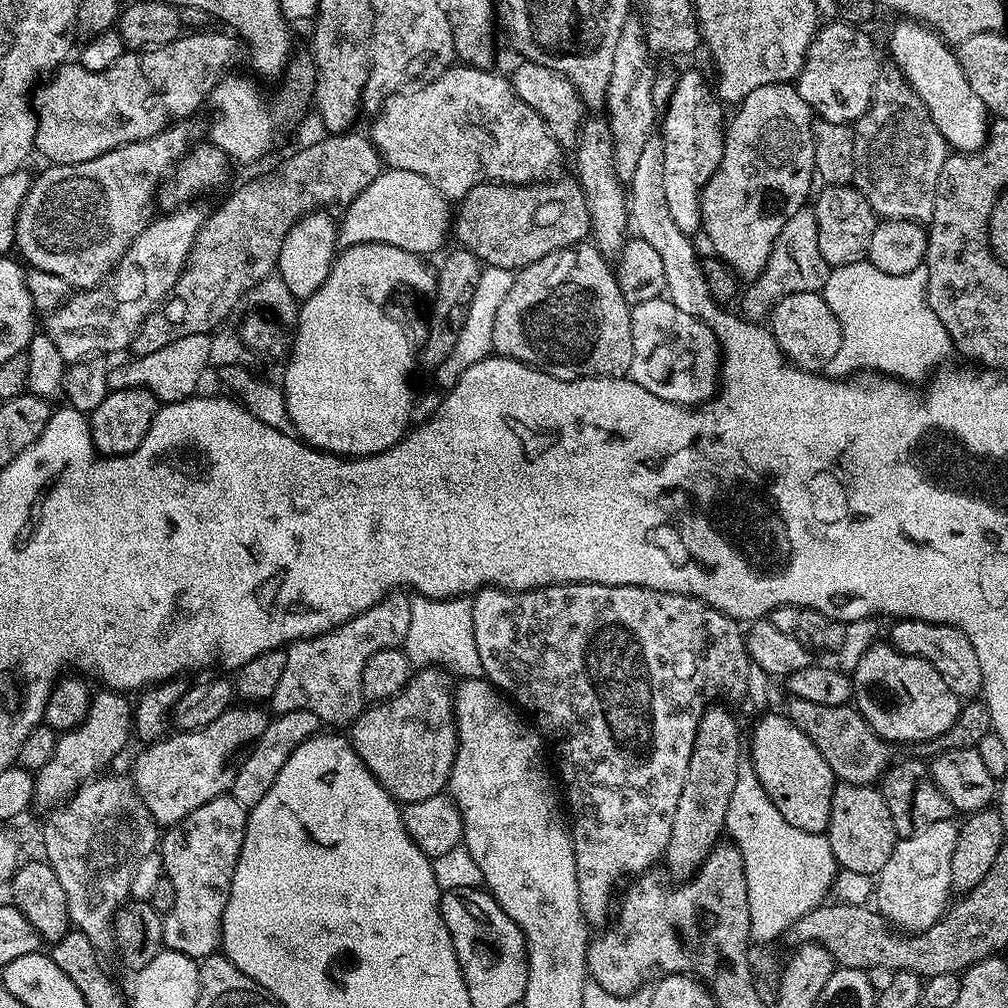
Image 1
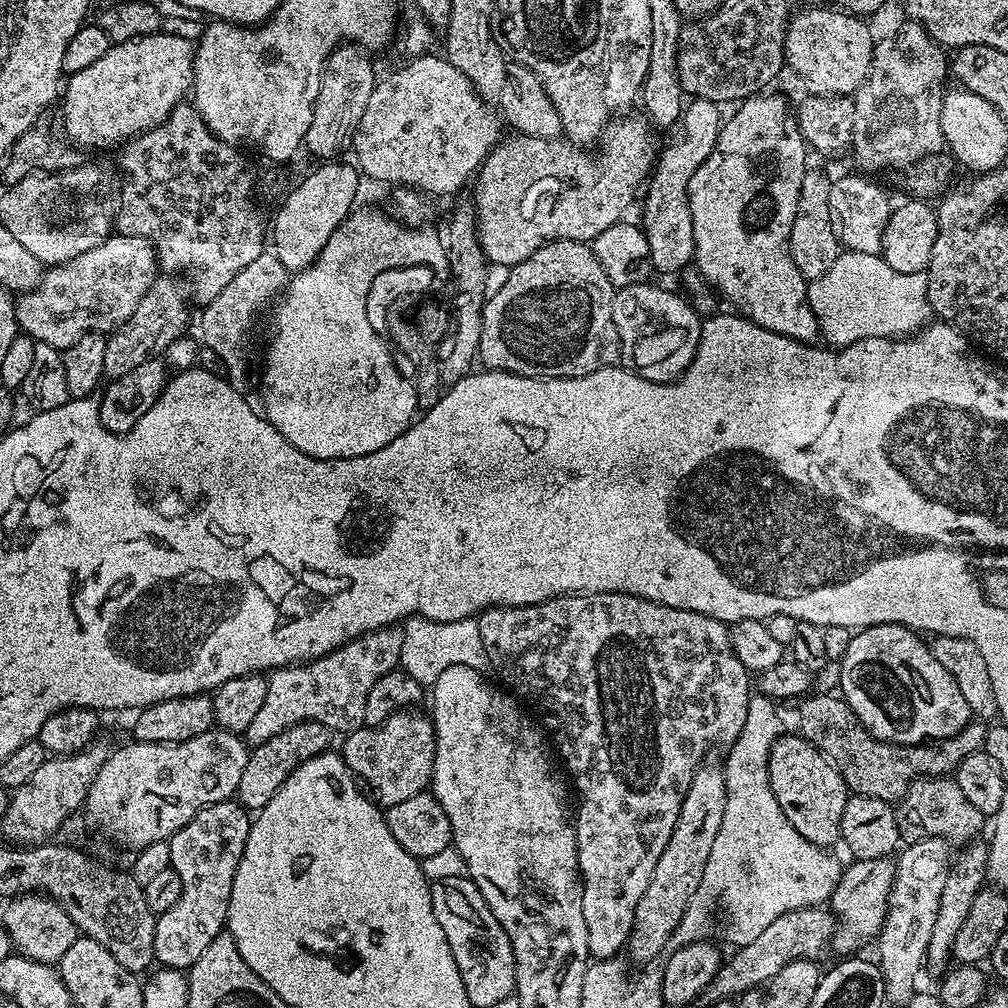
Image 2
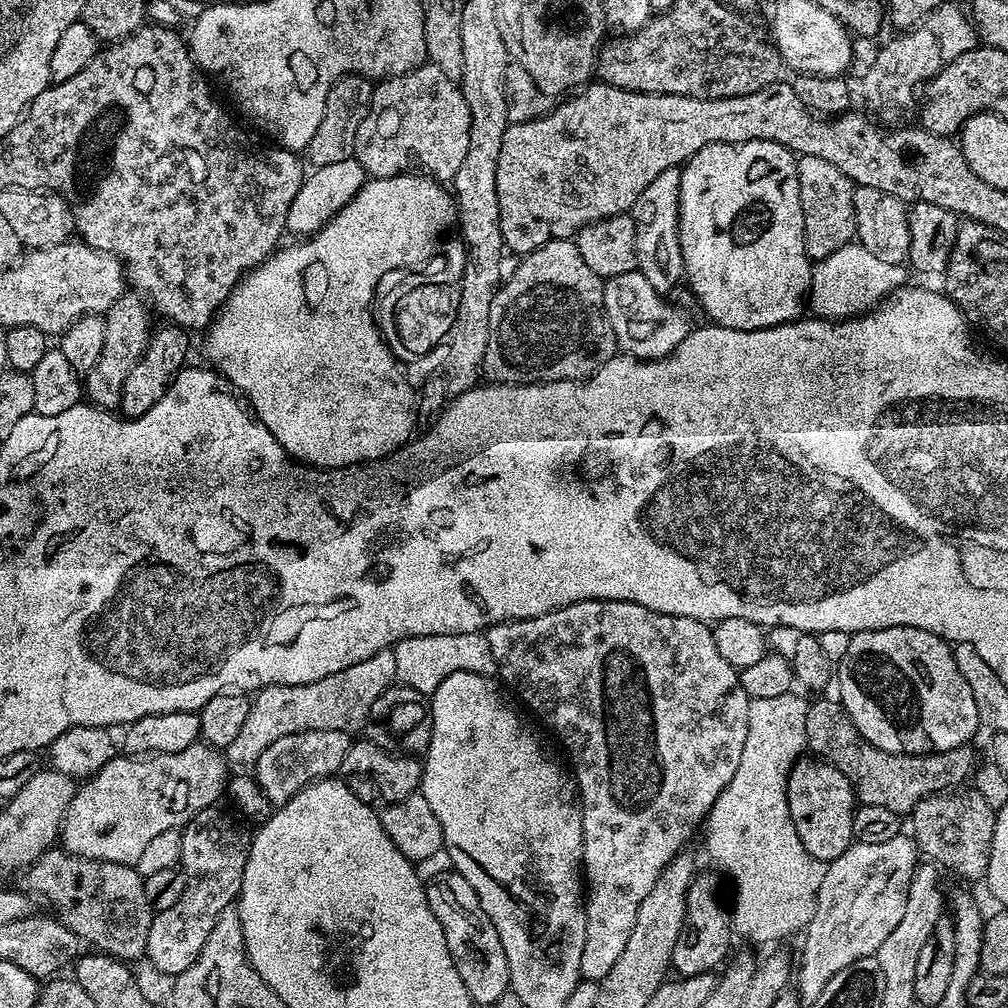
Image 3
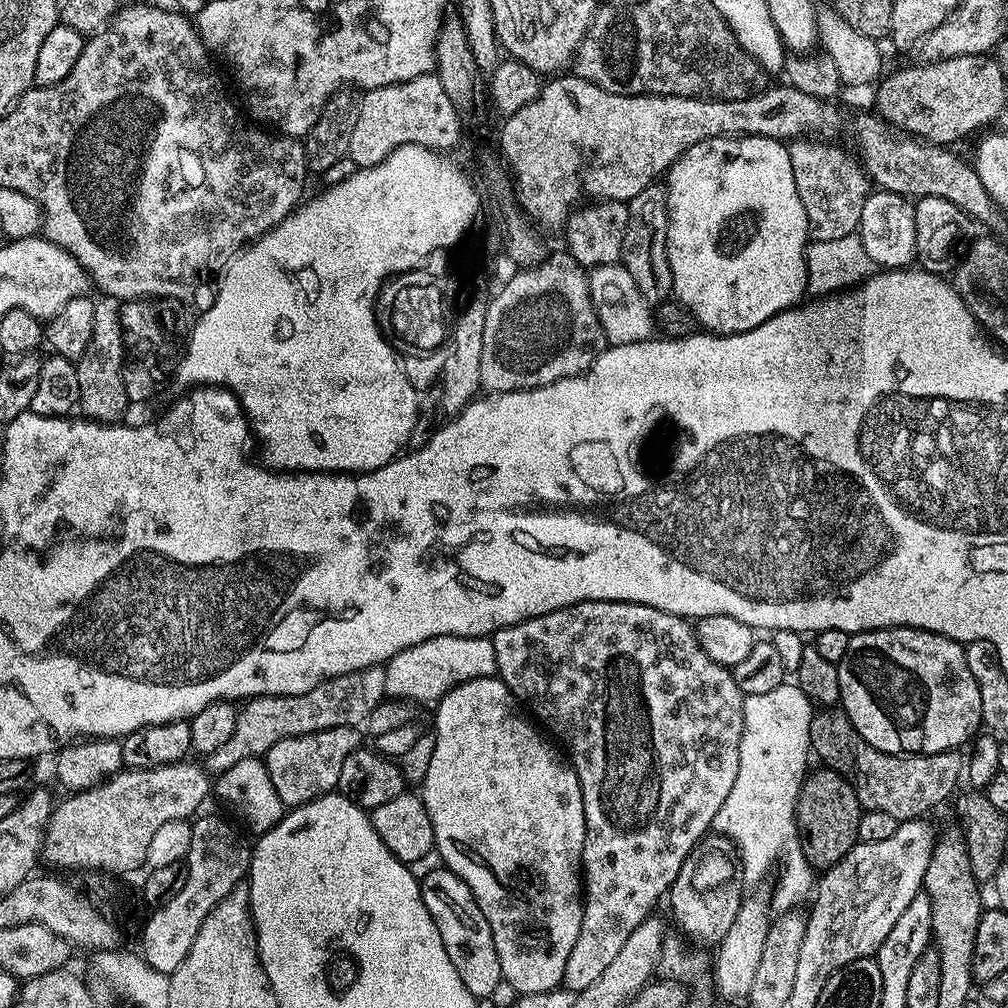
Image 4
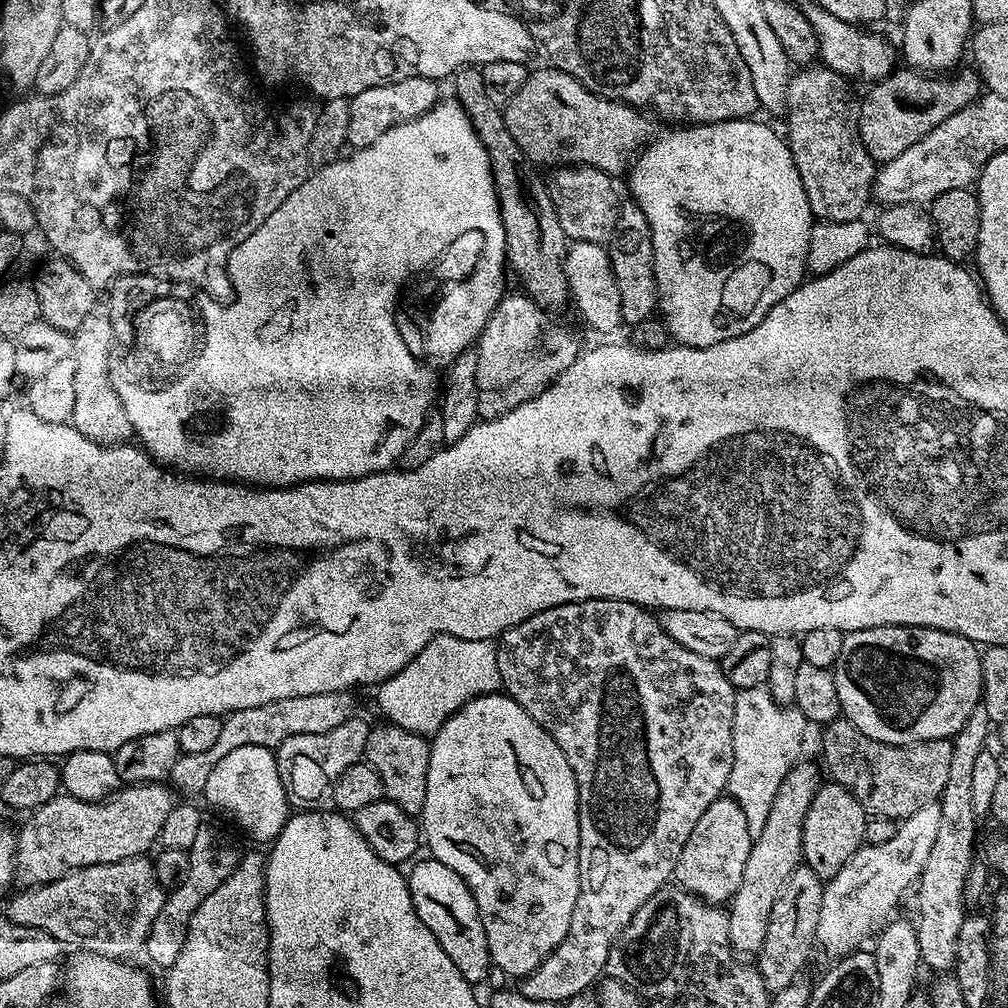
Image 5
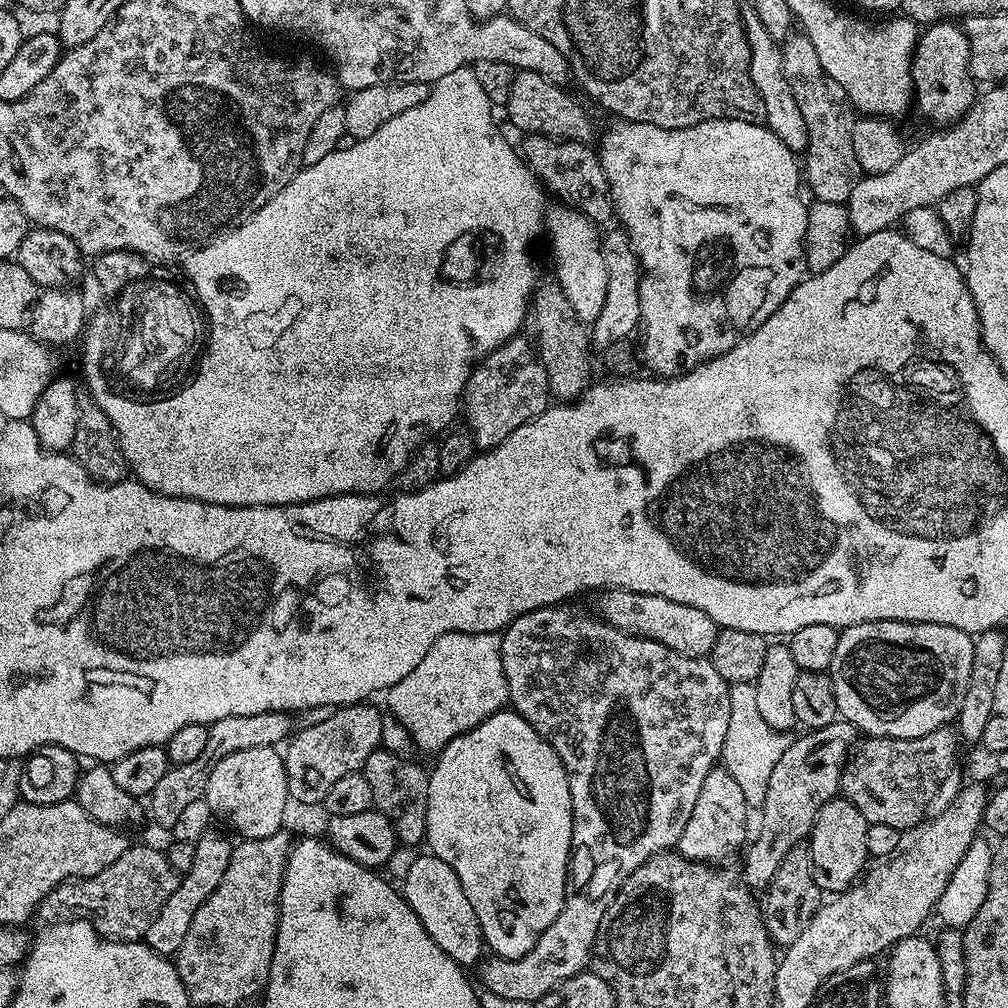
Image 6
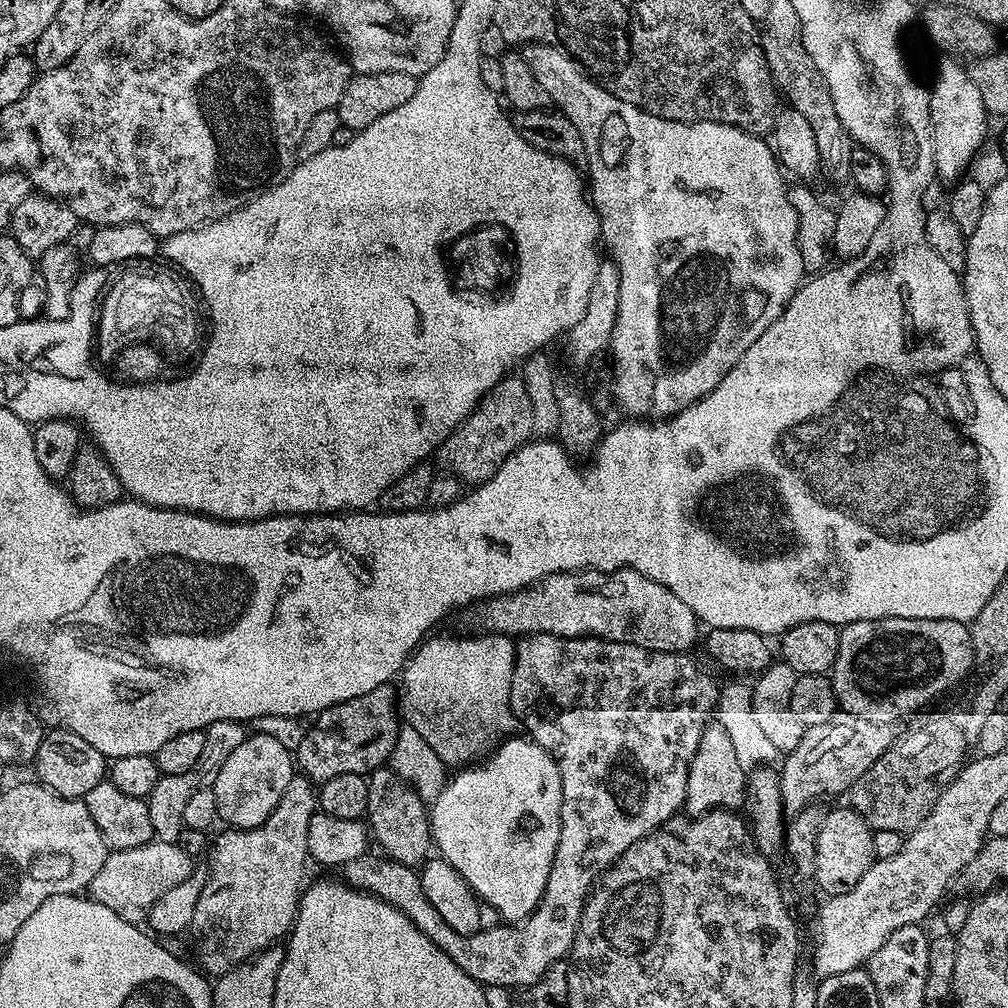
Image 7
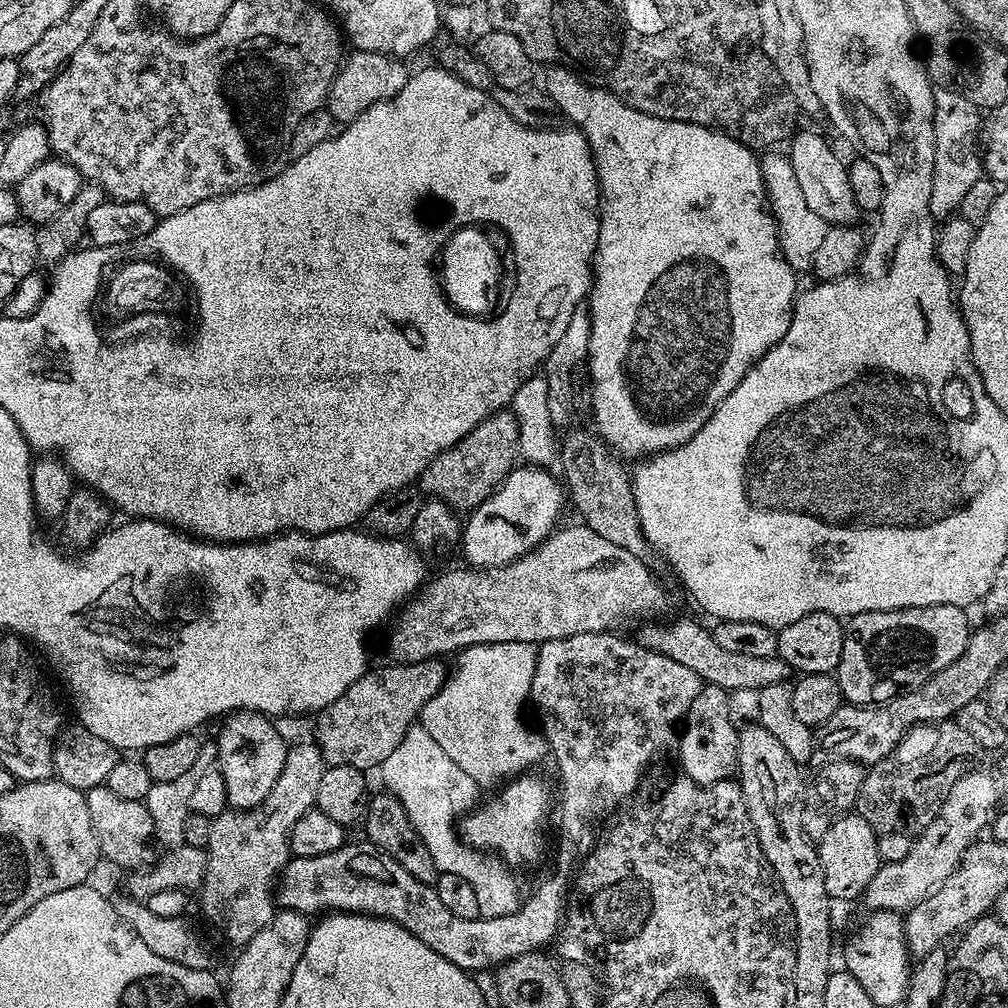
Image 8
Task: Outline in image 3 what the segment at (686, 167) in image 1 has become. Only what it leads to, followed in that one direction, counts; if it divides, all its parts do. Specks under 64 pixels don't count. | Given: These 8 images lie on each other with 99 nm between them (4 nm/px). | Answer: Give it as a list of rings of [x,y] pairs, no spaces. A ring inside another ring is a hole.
[[[680,168],[662,170],[638,194],[638,202],[634,202],[630,215],[636,223],[636,267],[654,290],[668,294],[681,283],[684,275],[684,262],[680,258]]]

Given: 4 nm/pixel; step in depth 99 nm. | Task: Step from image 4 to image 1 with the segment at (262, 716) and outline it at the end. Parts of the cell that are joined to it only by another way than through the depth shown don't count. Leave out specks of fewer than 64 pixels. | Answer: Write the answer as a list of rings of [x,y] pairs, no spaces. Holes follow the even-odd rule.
[[[389,594],[378,601],[373,608],[367,608],[362,614],[350,618],[345,624],[323,632],[321,636],[305,636],[286,648],[286,670],[282,670],[282,679],[278,681],[278,690],[274,690],[270,701],[273,713],[289,712],[290,710],[310,710],[310,714],[318,714],[321,725],[344,724],[351,725],[359,718],[366,707],[364,691],[362,690],[362,666],[377,650],[386,650],[403,645],[406,630],[410,630],[411,599],[404,594]]]

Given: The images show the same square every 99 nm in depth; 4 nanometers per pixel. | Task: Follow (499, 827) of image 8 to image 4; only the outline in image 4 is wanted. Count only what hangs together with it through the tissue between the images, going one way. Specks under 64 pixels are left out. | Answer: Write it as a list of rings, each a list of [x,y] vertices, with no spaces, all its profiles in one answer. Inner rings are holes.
[[[496,676],[474,678],[454,686],[435,705],[434,711],[436,711],[436,716],[434,715],[436,741],[434,742],[434,754],[430,754],[430,770],[426,770],[426,778],[422,781],[422,789],[424,788],[422,799],[430,814],[430,822],[434,826],[435,851],[440,853],[443,867],[447,868],[449,872],[453,872],[458,878],[462,878],[466,882],[466,886],[470,886],[482,914],[486,914],[486,922],[490,922],[490,930],[494,934],[494,950],[498,950],[502,979],[510,982],[516,993],[523,995],[538,995],[540,992],[559,989],[563,983],[570,950],[574,950],[574,946],[578,942],[584,913],[582,861],[584,859],[584,839],[588,831],[586,830],[580,780],[572,769],[571,763],[566,759],[565,753],[559,747],[556,749],[547,740],[549,737],[525,715],[511,690],[507,688],[503,680]]]

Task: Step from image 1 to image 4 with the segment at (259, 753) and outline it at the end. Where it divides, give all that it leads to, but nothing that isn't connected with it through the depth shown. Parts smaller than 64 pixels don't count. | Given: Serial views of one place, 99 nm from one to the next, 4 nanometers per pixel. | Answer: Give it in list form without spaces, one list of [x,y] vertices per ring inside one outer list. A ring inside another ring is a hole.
[[[359,727],[331,728],[314,734],[282,738],[282,742],[274,742],[274,746],[270,746],[268,755],[263,757],[262,761],[265,767],[268,768],[270,781],[272,781],[274,789],[276,789],[278,796],[284,803],[285,809],[297,808],[303,804],[310,803],[312,800],[317,800],[320,796],[327,796],[328,793],[337,791],[340,786],[342,765],[346,763],[346,758],[350,758],[352,752],[361,747],[360,736],[362,740],[362,732]]]

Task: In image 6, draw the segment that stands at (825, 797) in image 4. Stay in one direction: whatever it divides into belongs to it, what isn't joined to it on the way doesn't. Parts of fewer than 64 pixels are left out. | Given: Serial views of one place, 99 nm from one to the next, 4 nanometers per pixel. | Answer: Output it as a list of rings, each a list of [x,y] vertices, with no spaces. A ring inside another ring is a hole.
[[[837,798],[822,806],[822,810],[816,815],[816,820],[812,824],[810,839],[807,841],[808,849],[812,852],[814,882],[818,882],[821,893],[846,892],[865,875],[864,867],[870,863],[866,850],[868,826],[868,820],[862,818],[862,814],[848,800]]]

